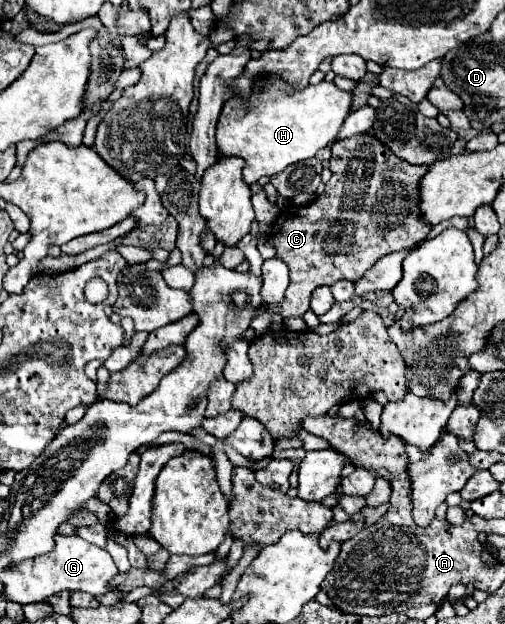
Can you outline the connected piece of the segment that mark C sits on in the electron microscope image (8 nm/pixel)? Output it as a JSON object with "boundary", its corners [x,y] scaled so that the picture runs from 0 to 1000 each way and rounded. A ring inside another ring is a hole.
{"boundary":[[[697,218],[657,228],[653,237],[657,285],[646,292],[642,308],[602,333],[562,333],[539,356],[535,385],[547,394],[547,410],[570,423],[574,455],[558,484],[523,484],[507,506],[519,500],[554,503],[558,510],[598,506],[614,494],[614,471],[622,462],[657,458],[669,449],[705,452],[760,407],[820,397],[851,372],[851,362],[828,349],[828,285],[836,285],[844,266],[796,260],[741,218]],[[685,333],[709,333],[713,353],[677,353]]]}

